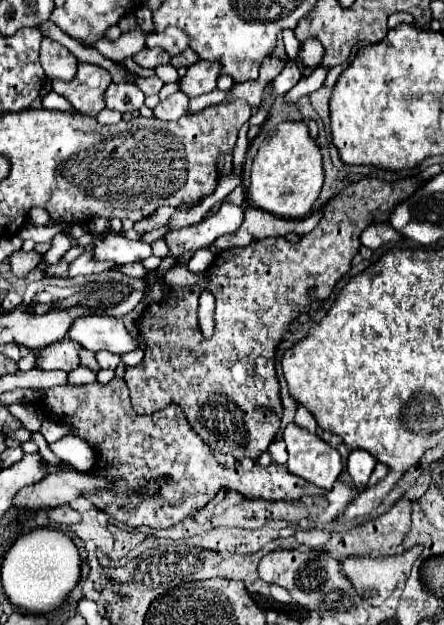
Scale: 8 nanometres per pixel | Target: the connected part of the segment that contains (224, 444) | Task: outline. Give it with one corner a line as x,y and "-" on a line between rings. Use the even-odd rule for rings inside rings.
363,178
351,186
347,186
345,190
341,190
337,196
333,196
325,208
325,214
321,218
321,222
317,224
317,228
313,228
309,234
301,236
301,240
297,244
289,244
285,242
285,238
267,238
263,242
251,242
251,246
243,246
243,248
231,248
231,250
221,250
219,254
215,254
215,260
213,264
203,272
203,274
191,274
191,270
187,270
187,266
171,266
165,274
165,284
169,288
167,296
163,302
157,302
157,304
149,304
145,308
145,312
139,316
137,320
137,330
139,334
143,336
145,340
145,356
143,360
135,366
135,368
125,368
125,382
131,390
131,406
135,408
137,414
153,414
155,410
161,410
165,408
169,402
175,402
183,408
185,416
187,416
187,422
191,424
191,428
205,440
205,444
211,448
211,450
221,450
223,454
231,454
237,462
241,462
243,458
251,458
251,460
257,460
263,452
267,452
269,444
275,440
275,434
279,430
279,420
281,420
281,414
283,414
283,406
281,406
281,400
279,400
279,382
277,382
277,374
275,374
275,348
277,344
281,342
281,336
283,332
287,330
287,324
297,318
301,312
309,312
309,310
315,310
319,308
319,304
331,294
335,282
349,272
351,268
351,258
357,254
361,242
359,242
359,236
361,232
375,224
375,216
377,216
377,222
387,222
389,218
389,212
401,202
405,200
407,196
411,196
415,192
415,188
419,186
419,182
415,182
413,178
403,178
403,180
395,180
393,184
391,182
385,182
385,180
379,180
379,178
-
207,288
211,290
211,294
215,296
215,302
217,302
217,308
215,308
215,332
211,338
205,338
201,328
199,328
199,320
197,320
197,308
199,308
199,292

